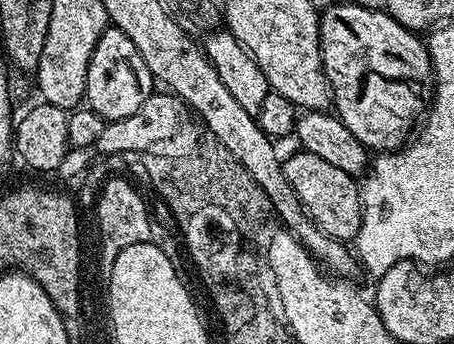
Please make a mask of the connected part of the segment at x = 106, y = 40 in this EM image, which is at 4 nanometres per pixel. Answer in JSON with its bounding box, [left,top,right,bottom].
[85,28,156,122]

